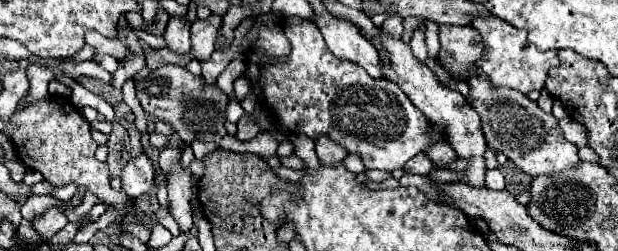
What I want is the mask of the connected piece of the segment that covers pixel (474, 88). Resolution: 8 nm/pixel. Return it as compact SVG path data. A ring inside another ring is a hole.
M482 74L478 78L472 76L468 80L468 86L468 104L480 114L486 142L490 148L494 148L496 154L504 152L518 168L522 168L530 176L564 172L580 162L578 148L564 140L556 118L552 114L542 112L538 104L526 94L514 92L510 88L494 88ZM556 124L558 128L554 128Z

